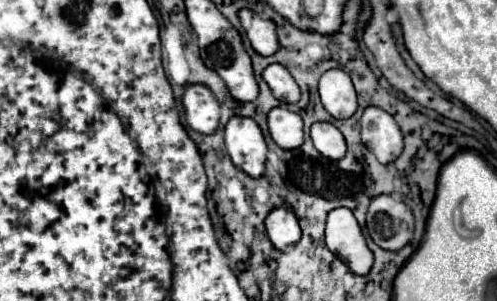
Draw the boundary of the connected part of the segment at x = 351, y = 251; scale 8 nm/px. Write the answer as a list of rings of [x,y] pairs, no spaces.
[[[336,208],[328,214],[326,246],[332,254],[348,264],[354,274],[368,274],[374,262],[362,230],[348,208]]]

